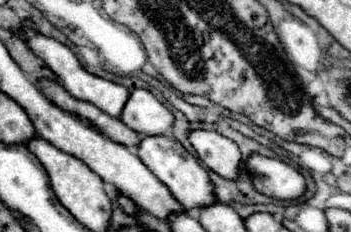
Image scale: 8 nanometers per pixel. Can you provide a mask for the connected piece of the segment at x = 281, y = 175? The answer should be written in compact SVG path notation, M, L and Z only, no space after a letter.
M253 154L245 160L245 170L251 174L257 192L277 200L295 200L305 194L305 178L293 166L277 160Z

